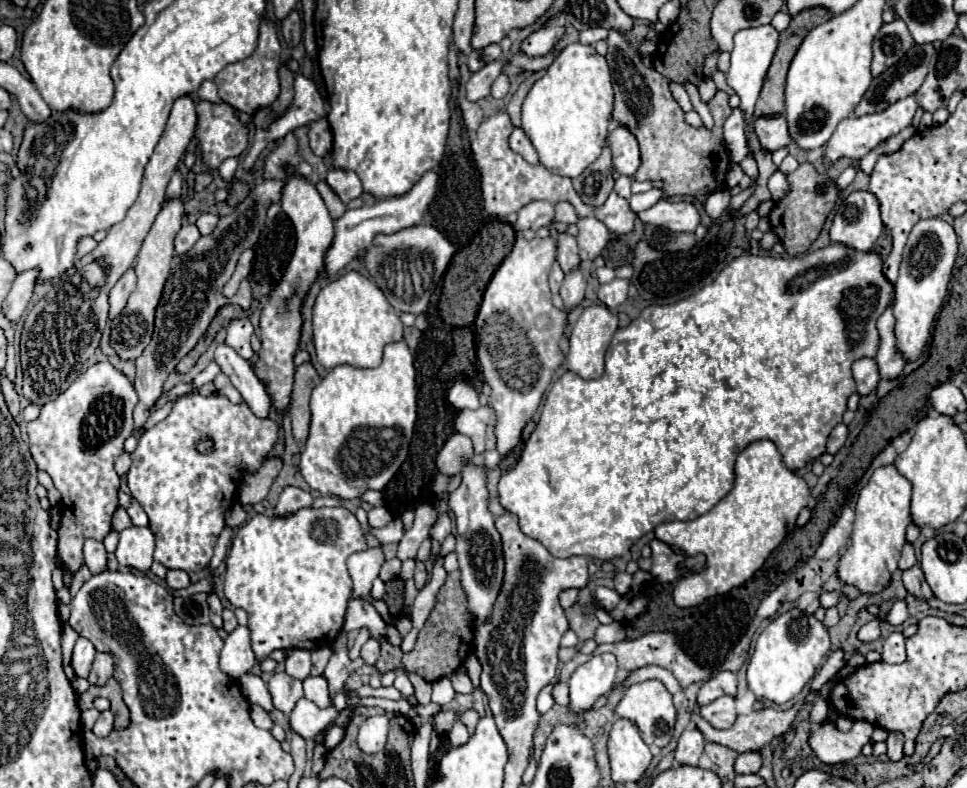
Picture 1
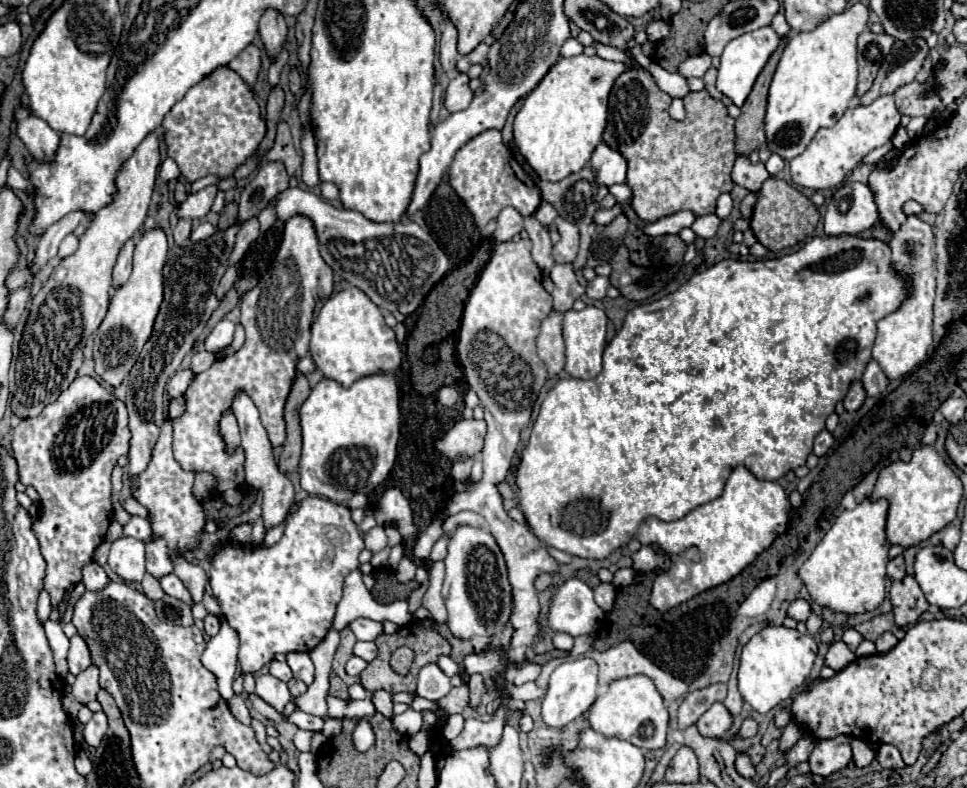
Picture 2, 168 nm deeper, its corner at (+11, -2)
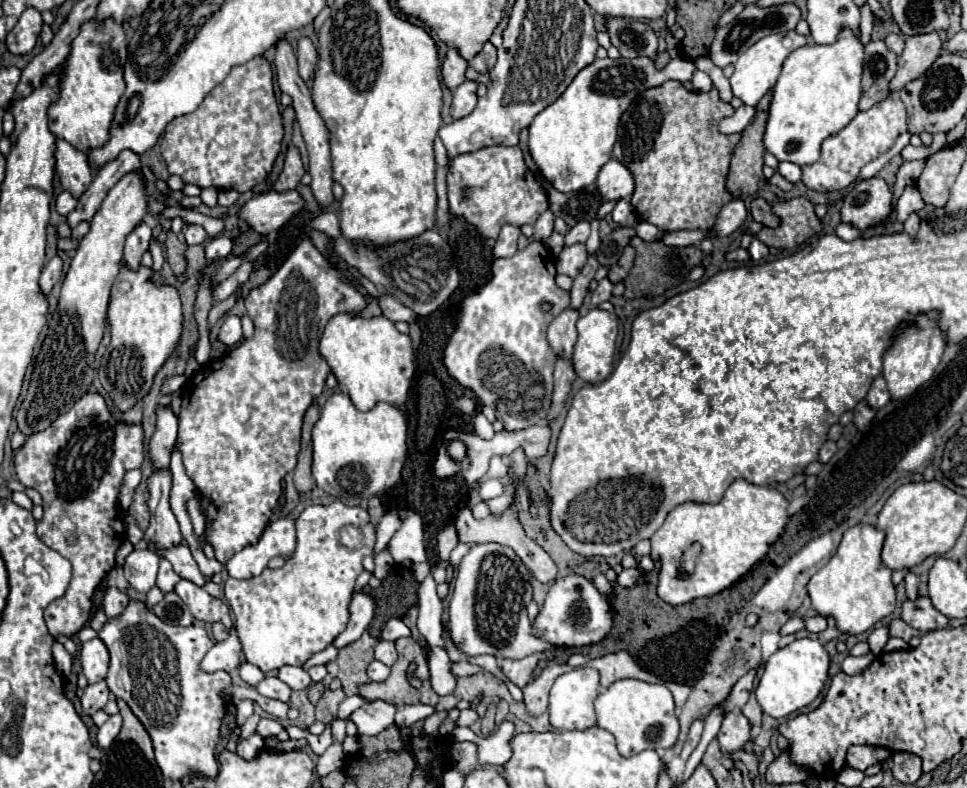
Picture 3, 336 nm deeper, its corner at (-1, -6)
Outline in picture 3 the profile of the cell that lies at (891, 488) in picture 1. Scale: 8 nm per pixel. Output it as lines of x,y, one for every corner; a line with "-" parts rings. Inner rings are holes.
857,523
843,533
843,539
829,559
809,581
809,597
813,609
823,617
835,617
837,629
843,633
859,635
871,629
883,617
889,617
895,609
895,585
891,581
893,571
881,561
881,547
885,533
871,523

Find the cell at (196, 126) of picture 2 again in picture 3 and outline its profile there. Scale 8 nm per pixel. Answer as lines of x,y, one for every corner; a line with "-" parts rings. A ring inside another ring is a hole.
255,57
243,65
237,65
231,69
231,73
225,77
223,83
219,83
189,115
173,119
161,141
161,155
167,163
167,169
171,175
179,175
185,183
197,185
201,189
215,187
215,189
235,189
239,193
245,193
253,189
253,185
267,179
271,173
273,161
281,149
283,139
283,123
281,113
275,101
273,93
273,79
271,79
271,65
265,57

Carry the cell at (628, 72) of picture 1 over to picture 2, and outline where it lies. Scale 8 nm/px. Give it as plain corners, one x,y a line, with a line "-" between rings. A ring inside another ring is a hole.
645,69
625,71
613,85
609,97
609,119
603,133
603,141
627,159
629,165
627,185
633,191
631,207
647,223
659,221
661,217
667,217
683,209
689,209
695,217
715,213
717,197
733,189
731,169
735,163
735,131
733,131
735,119
727,115
727,107
721,101
709,97
705,89
699,93
692,92
692,95
685,97
687,117
683,121
673,121
669,117
669,105
671,97
655,85
651,73

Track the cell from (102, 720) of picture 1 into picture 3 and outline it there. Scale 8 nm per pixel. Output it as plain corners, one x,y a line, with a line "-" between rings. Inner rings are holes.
115,713
115,715
111,715
111,717
107,719
107,723
103,723
103,725
99,727
99,733
97,733
97,743
99,743
99,747
101,747
101,749
107,749
107,747
115,741
115,737
119,735
119,731
121,731
121,715

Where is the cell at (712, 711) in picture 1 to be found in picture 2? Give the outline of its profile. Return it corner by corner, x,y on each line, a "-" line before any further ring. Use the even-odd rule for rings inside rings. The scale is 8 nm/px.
713,703
713,707
697,721
699,733
711,739
723,737
731,729
731,725
733,725
733,717
723,703

